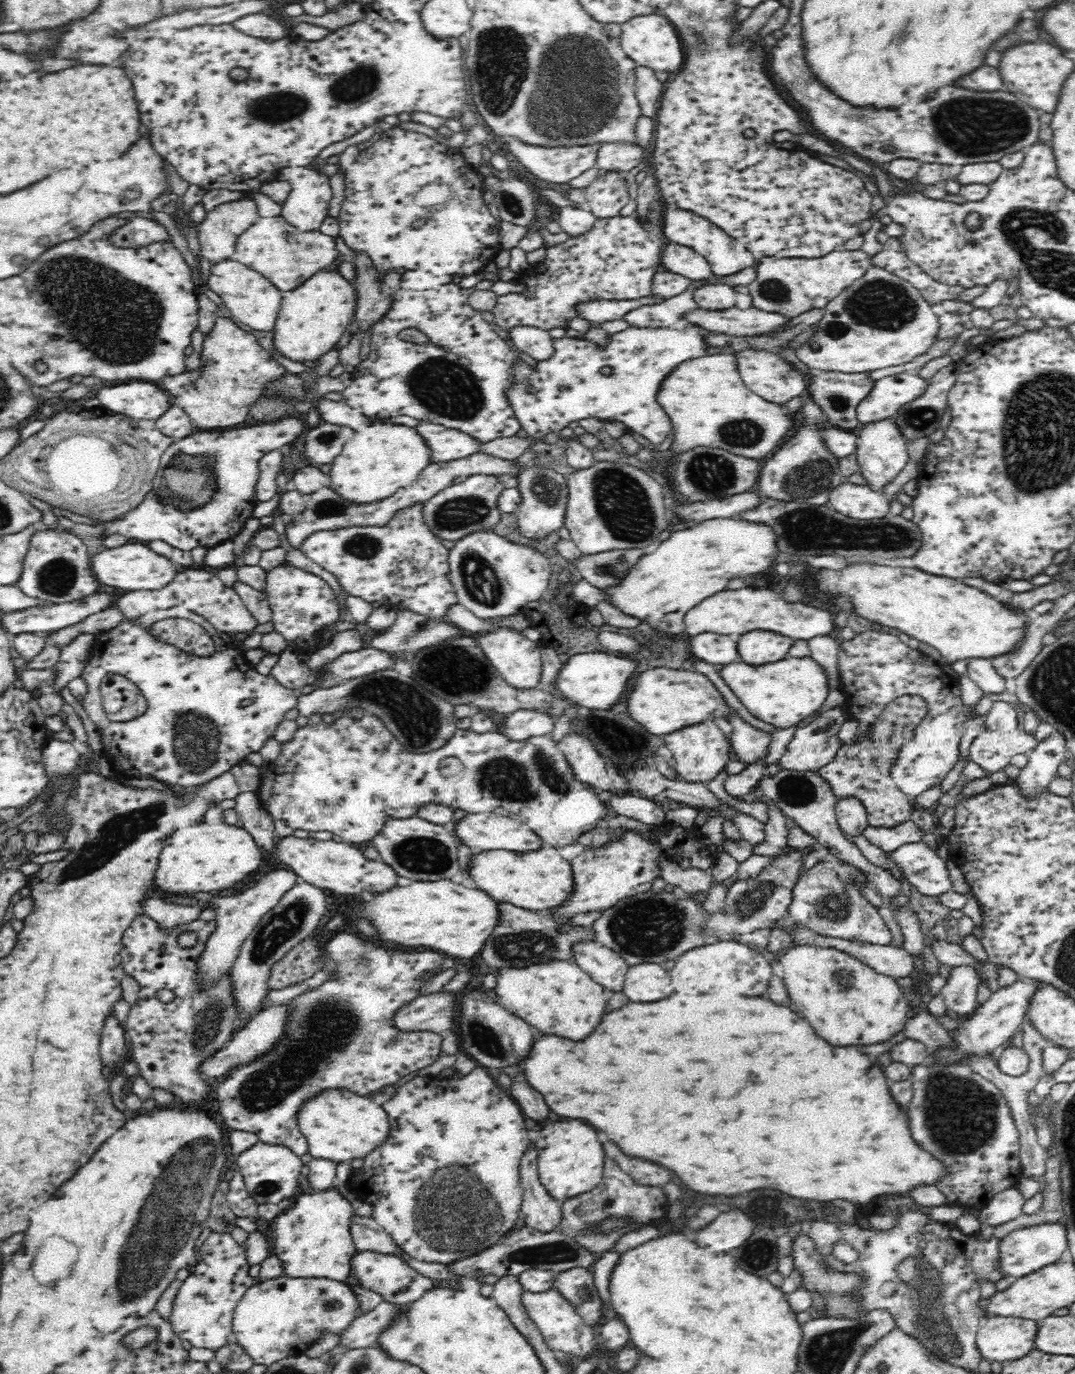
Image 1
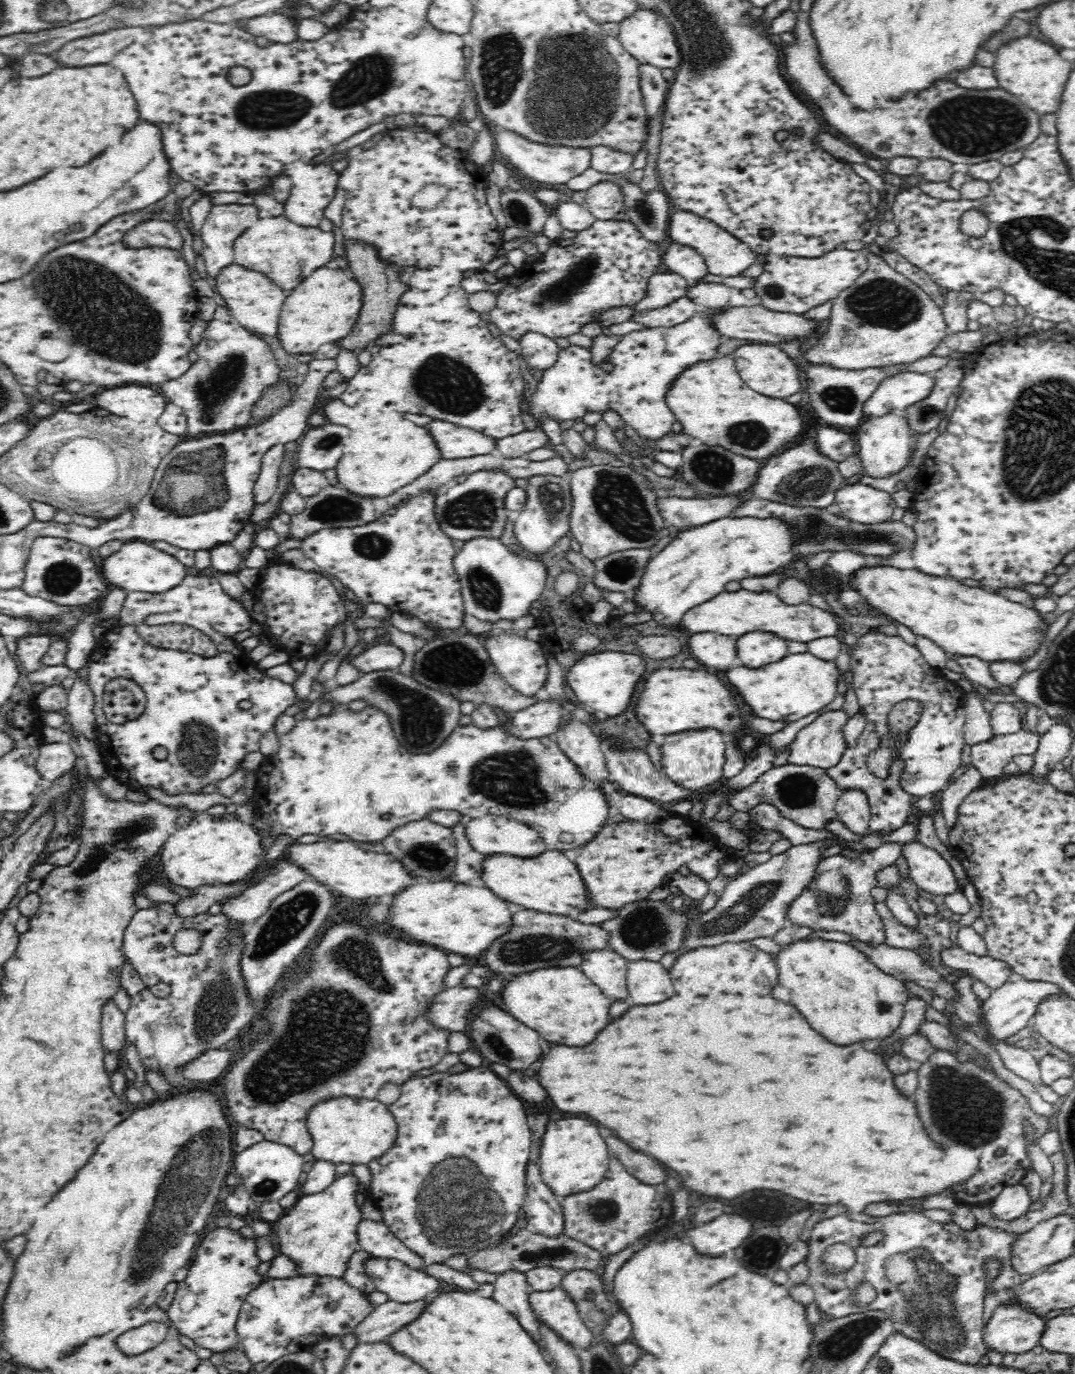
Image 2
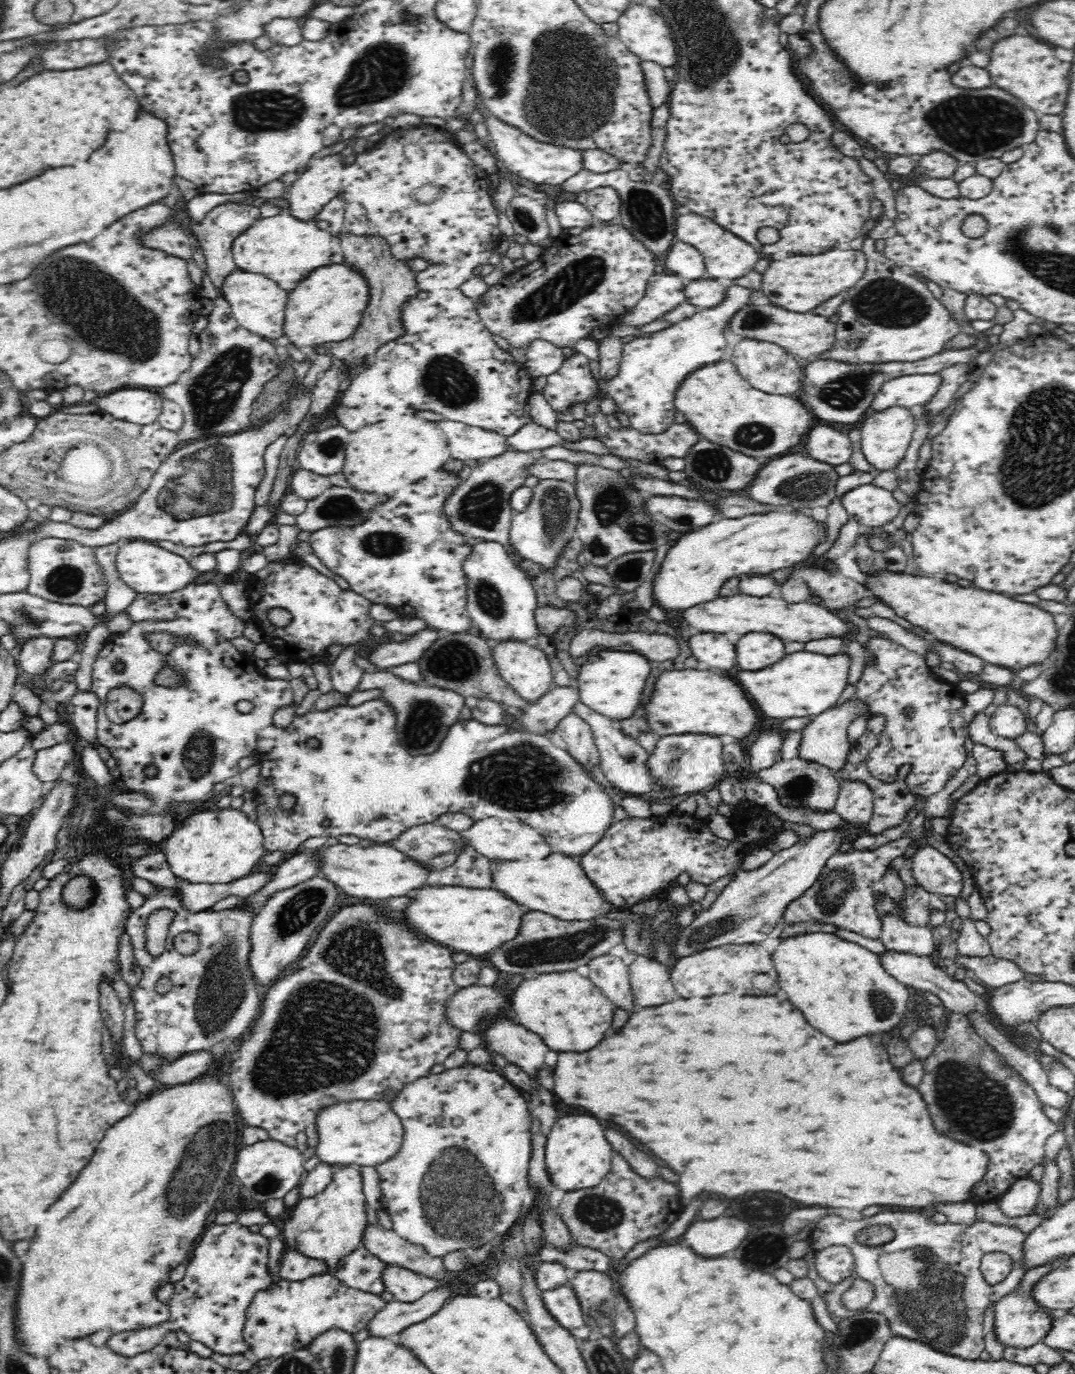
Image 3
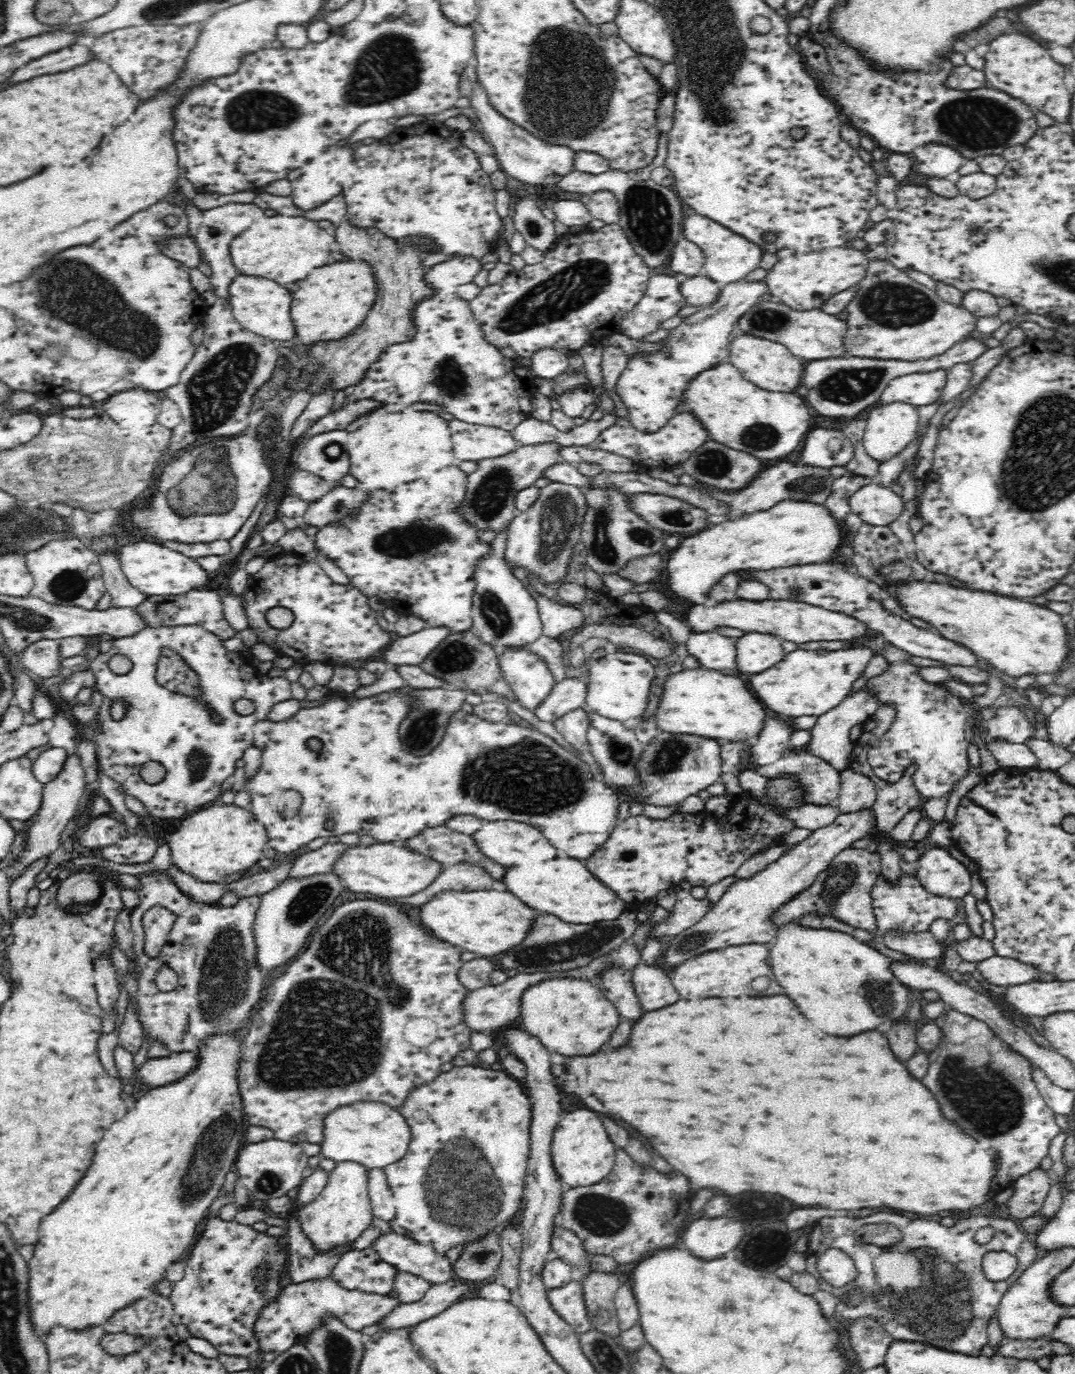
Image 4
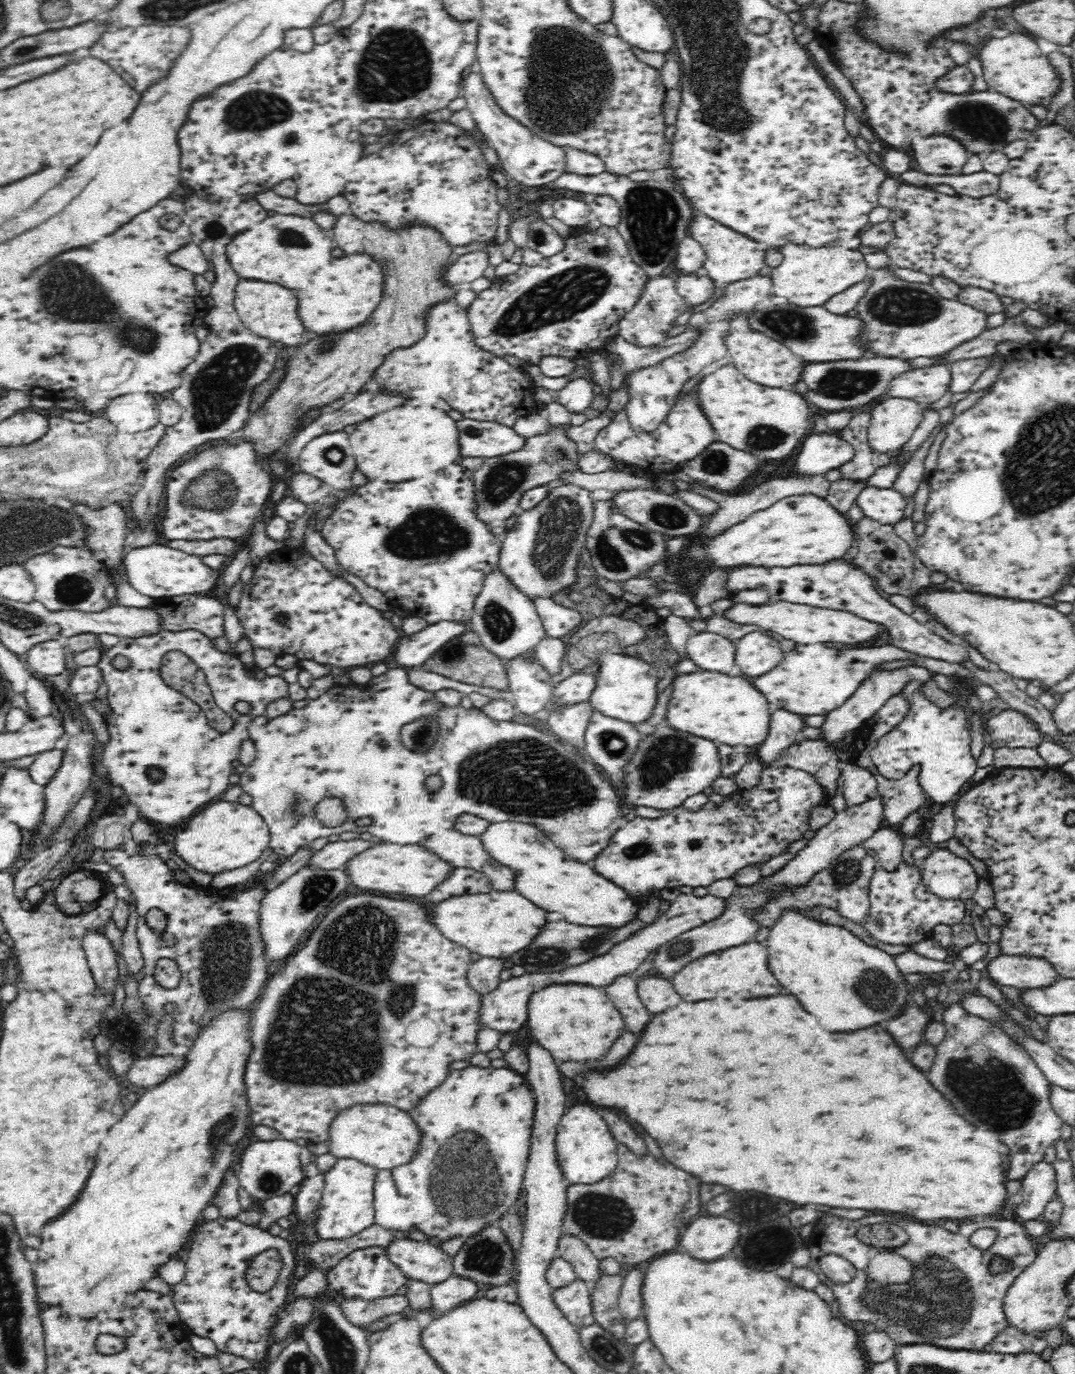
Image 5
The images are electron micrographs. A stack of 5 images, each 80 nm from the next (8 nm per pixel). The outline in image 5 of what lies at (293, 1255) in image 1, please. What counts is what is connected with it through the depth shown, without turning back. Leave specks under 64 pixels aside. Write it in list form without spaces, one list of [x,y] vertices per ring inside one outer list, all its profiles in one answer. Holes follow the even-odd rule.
[[[337,1158],[330,1170],[323,1173],[324,1190],[318,1208],[316,1229],[321,1240],[344,1240],[375,1224],[374,1184],[379,1168],[353,1158]]]

